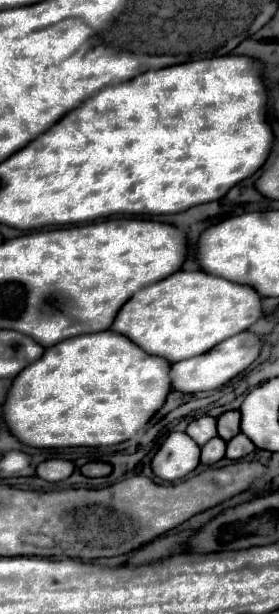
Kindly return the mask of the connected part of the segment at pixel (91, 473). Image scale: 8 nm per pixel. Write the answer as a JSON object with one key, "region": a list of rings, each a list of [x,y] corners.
{"region":[[[90,461],[90,463],[82,465],[80,471],[84,477],[106,477],[112,473],[112,465],[104,463],[104,461]]]}

